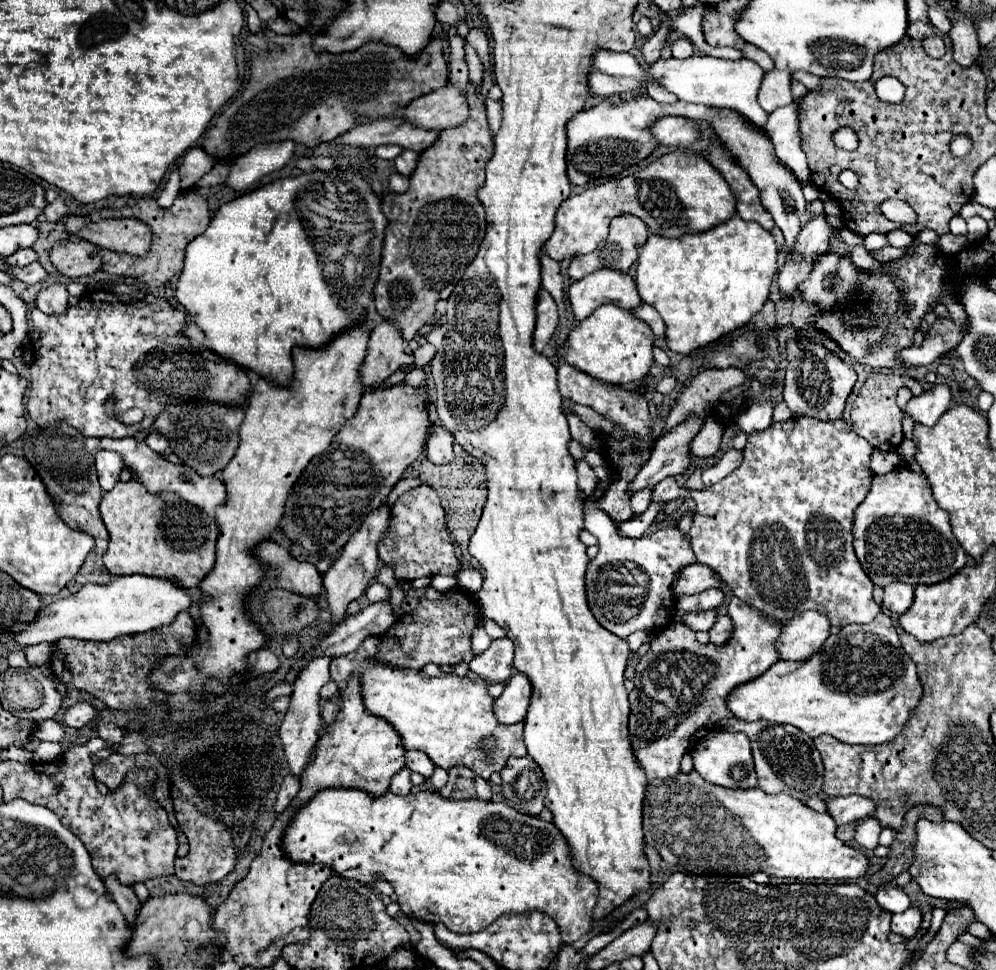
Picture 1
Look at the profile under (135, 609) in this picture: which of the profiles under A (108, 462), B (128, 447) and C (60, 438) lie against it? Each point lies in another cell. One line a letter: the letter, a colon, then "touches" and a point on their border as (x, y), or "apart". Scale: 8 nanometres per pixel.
A: apart
B: apart
C: touches (81, 587)

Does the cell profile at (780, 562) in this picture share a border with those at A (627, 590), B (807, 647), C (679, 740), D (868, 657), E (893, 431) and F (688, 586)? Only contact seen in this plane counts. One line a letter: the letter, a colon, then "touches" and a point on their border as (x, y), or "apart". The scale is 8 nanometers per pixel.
A: touches (691, 549)
B: touches (812, 610)
C: touches (756, 609)
D: touches (861, 623)
E: touches (861, 436)
F: touches (708, 566)

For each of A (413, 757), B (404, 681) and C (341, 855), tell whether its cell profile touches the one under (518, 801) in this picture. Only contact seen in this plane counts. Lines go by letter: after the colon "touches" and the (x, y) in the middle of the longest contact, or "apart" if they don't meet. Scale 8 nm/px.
A: apart
B: touches (510, 757)
C: touches (519, 810)

